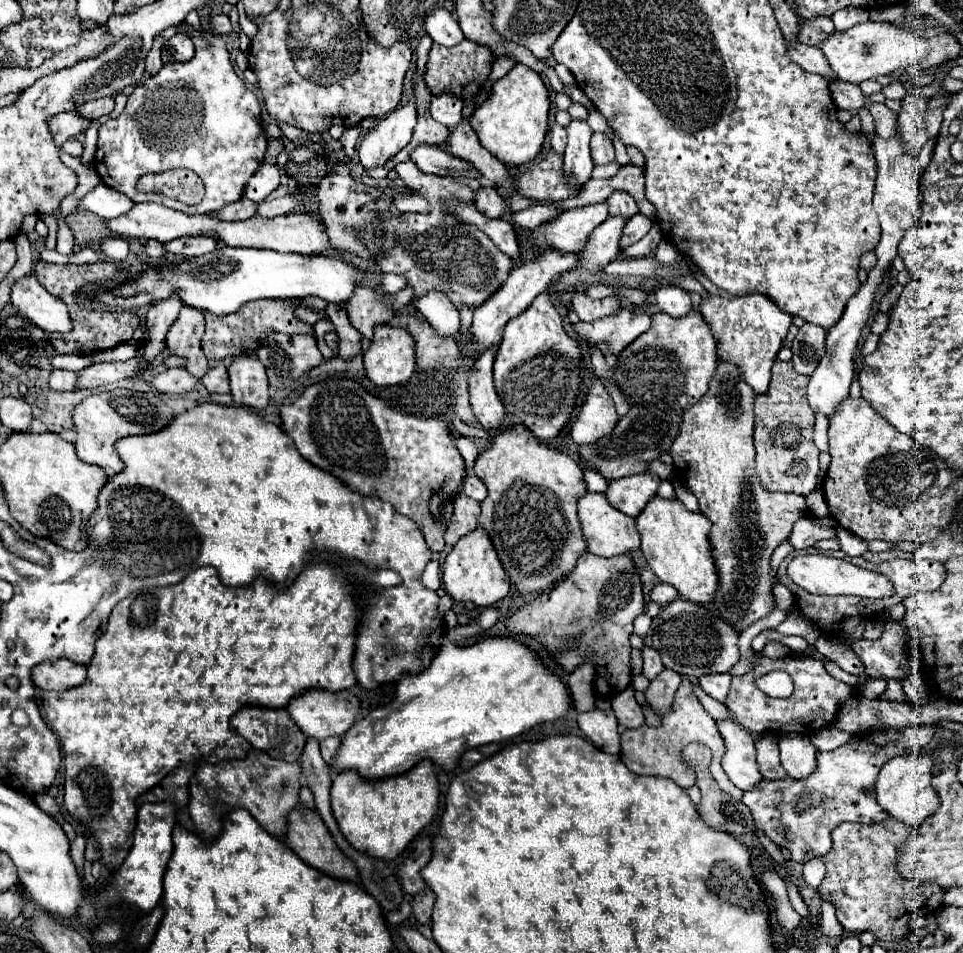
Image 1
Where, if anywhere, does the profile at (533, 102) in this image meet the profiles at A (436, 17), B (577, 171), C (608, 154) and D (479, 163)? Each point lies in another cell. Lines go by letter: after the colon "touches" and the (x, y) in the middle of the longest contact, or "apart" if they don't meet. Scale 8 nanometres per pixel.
A: apart
B: apart
C: apart
D: touches (484, 146)

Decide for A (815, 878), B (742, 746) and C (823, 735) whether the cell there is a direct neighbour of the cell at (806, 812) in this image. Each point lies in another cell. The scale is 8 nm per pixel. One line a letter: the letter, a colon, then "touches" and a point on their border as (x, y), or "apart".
A: touches (811, 858)
B: touches (754, 787)
C: touches (836, 748)

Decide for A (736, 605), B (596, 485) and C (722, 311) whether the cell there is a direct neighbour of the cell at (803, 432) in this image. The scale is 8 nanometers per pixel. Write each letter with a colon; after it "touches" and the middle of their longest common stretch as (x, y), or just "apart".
A: touches (755, 459)
B: apart
C: touches (769, 380)

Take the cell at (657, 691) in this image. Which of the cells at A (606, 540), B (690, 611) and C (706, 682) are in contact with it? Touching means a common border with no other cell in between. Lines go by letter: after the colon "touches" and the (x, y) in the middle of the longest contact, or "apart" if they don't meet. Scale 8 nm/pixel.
A: apart
B: touches (675, 671)
C: apart

